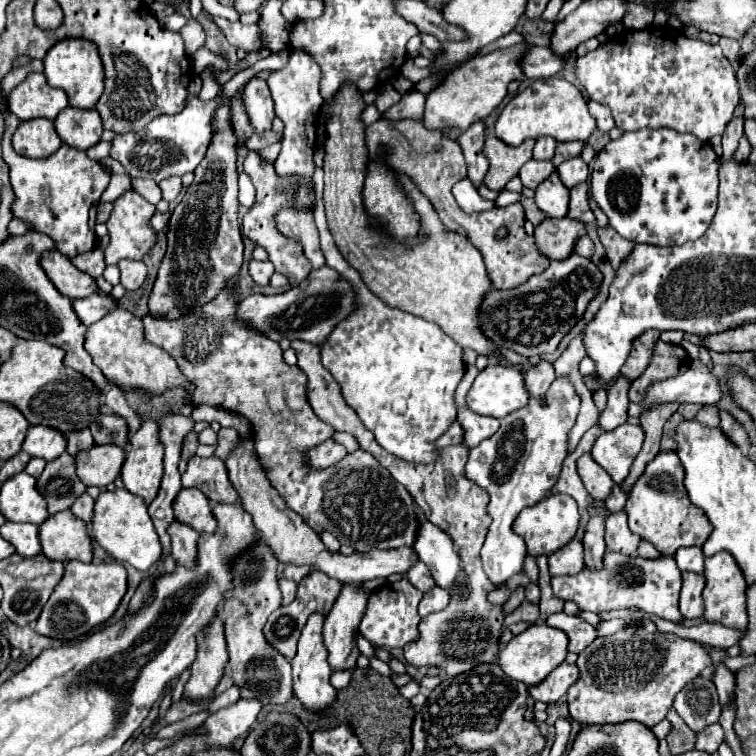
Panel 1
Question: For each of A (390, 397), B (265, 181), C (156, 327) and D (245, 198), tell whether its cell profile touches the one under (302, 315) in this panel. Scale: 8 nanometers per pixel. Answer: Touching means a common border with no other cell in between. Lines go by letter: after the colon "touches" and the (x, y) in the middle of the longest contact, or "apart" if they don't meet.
A: touches (353, 298)
B: touches (303, 279)
C: touches (250, 327)
D: apart

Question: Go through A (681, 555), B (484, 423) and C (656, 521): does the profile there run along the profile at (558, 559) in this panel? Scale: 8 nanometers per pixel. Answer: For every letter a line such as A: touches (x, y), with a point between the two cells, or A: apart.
A: apart
B: apart
C: apart

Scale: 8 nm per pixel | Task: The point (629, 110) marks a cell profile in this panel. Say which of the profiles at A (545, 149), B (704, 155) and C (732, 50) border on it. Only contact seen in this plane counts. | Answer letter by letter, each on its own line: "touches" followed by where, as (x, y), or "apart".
A: apart
B: touches (671, 128)
C: touches (725, 55)

